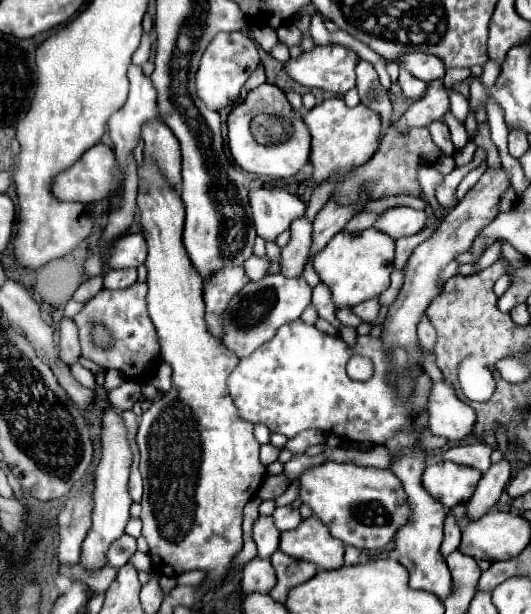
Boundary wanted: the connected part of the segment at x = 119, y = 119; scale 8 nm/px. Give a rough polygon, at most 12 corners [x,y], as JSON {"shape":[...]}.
{"shape":[[131,65],[129,97],[109,119],[123,173],[141,139],[141,125],[157,117],[151,77]]}

